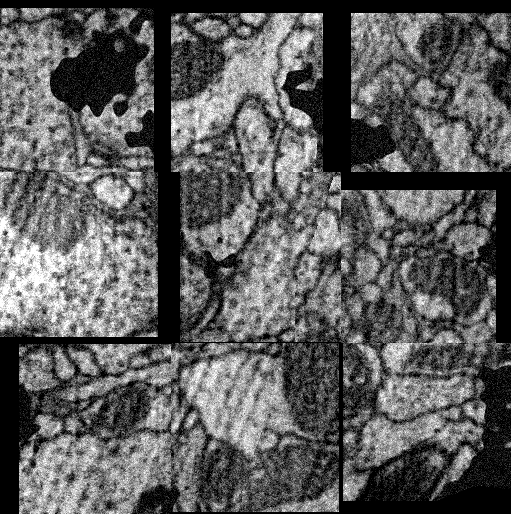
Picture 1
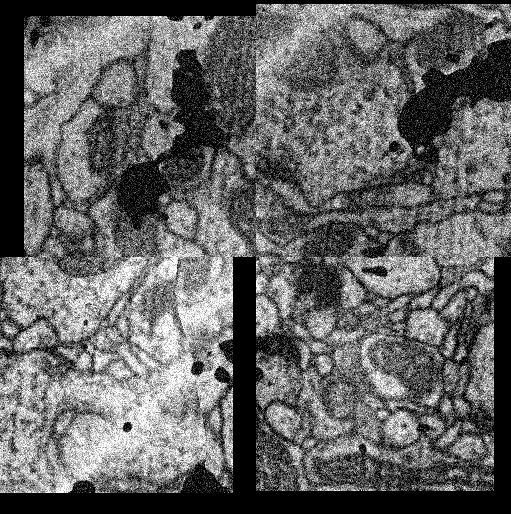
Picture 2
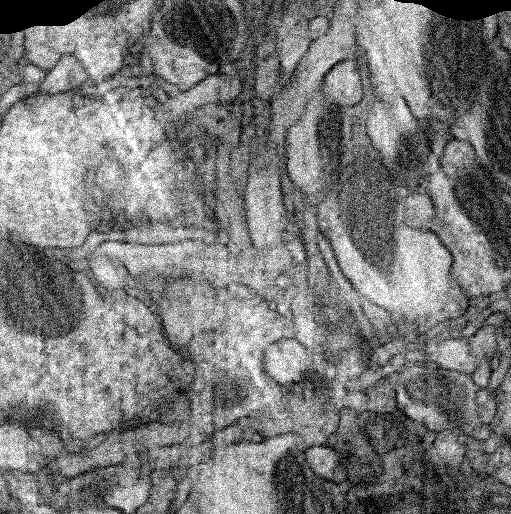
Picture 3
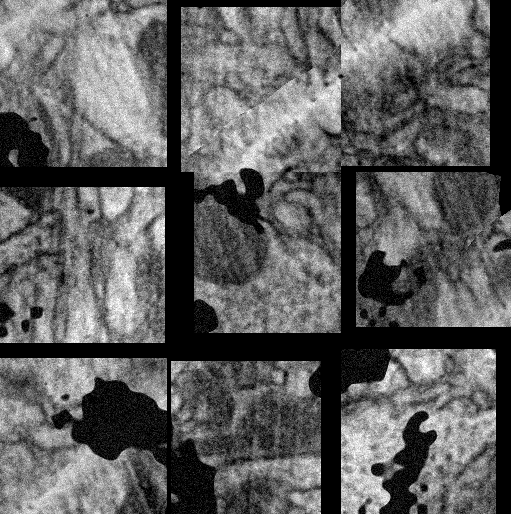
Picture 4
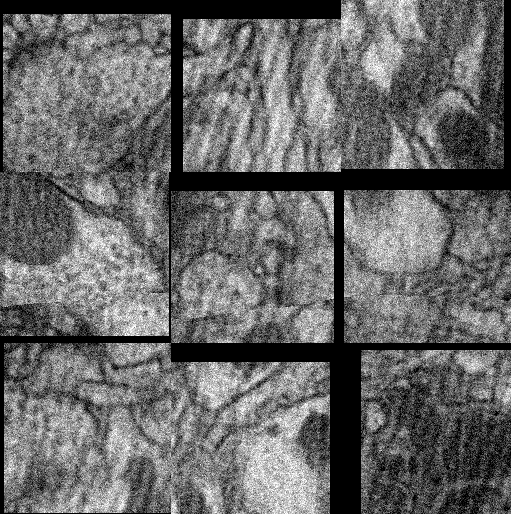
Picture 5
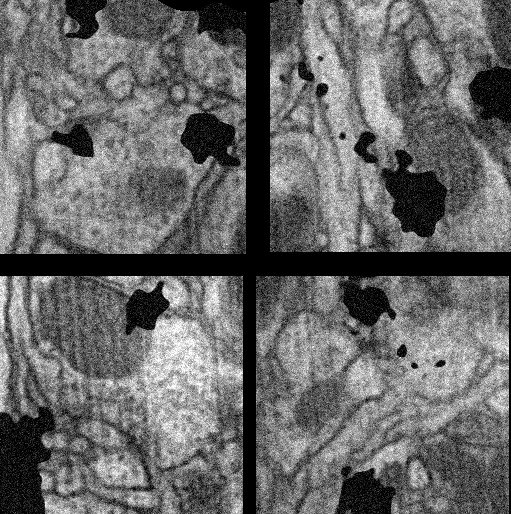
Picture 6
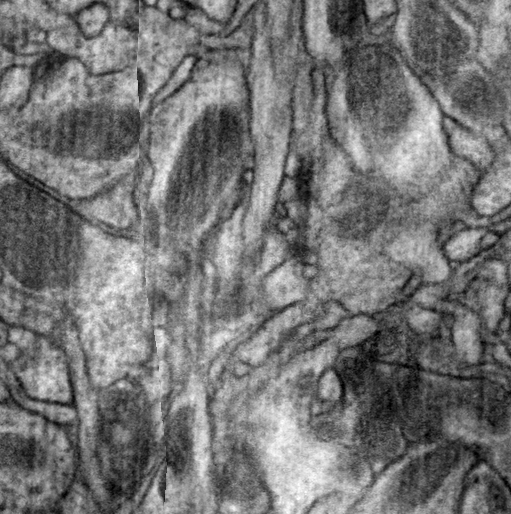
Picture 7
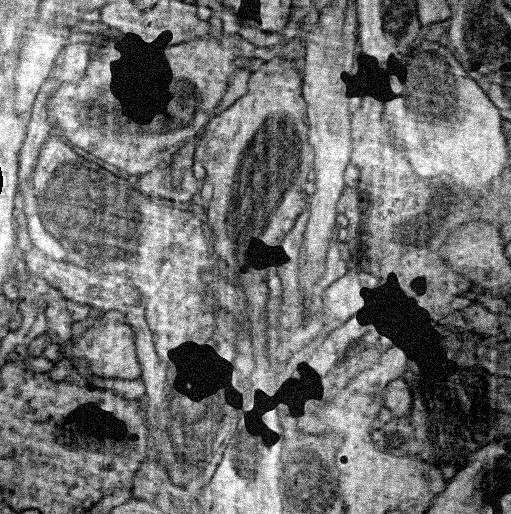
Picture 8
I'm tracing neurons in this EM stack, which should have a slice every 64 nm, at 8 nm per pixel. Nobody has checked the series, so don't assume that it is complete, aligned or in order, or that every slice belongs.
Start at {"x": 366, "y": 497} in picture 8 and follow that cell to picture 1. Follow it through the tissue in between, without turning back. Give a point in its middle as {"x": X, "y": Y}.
{"x": 287, "y": 375}

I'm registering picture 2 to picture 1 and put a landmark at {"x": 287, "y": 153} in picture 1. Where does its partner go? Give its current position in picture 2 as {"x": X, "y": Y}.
{"x": 62, "y": 229}

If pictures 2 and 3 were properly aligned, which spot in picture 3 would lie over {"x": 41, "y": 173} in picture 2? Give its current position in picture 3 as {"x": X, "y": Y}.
{"x": 272, "y": 179}

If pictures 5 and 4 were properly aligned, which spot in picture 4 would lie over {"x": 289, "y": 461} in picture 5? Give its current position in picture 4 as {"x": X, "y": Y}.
{"x": 131, "y": 69}

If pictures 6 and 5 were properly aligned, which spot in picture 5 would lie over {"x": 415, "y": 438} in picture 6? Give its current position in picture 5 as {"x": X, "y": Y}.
{"x": 377, "y": 380}

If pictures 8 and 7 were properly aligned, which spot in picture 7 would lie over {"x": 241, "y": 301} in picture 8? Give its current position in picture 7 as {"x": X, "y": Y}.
{"x": 176, "y": 287}

